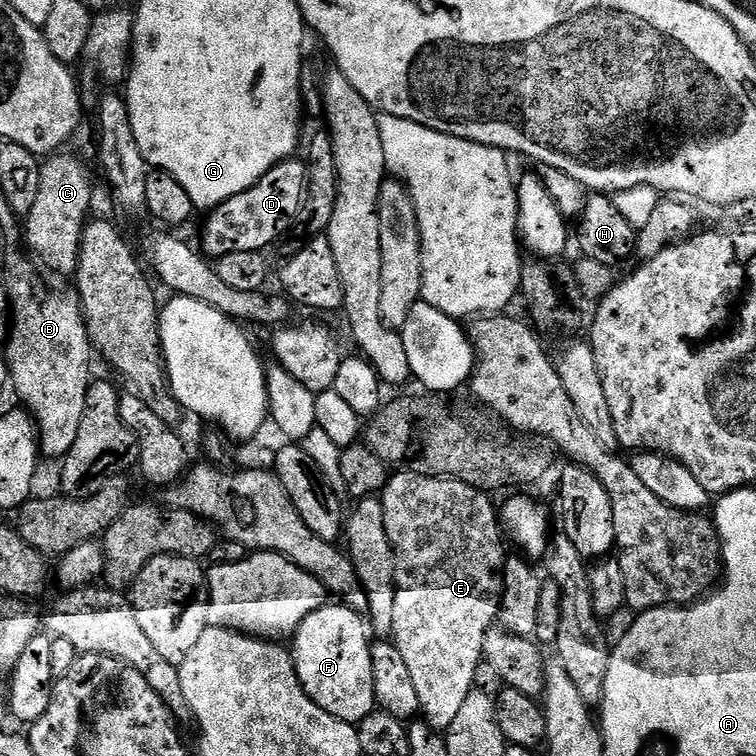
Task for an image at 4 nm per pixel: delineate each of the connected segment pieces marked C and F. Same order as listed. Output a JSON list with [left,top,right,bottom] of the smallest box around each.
[[22,150,91,277],[290,602,377,726]]

